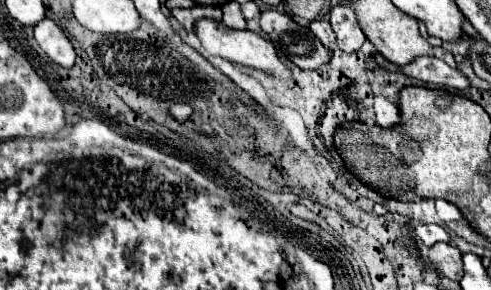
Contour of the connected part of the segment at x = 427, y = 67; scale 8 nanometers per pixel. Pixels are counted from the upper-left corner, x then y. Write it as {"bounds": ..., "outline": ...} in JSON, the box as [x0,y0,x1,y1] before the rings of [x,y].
{"bounds":[375,55,471,91],"outline":[[[375,55],[375,59],[379,65],[387,67],[389,71],[401,71],[401,73],[405,73],[409,77],[417,77],[425,83],[435,83],[441,87],[453,87],[453,89],[461,89],[461,91],[471,87],[471,81],[467,79],[467,75],[461,69],[457,69],[457,67],[453,69],[437,57],[417,57],[417,61],[413,61],[413,65],[407,65],[405,69],[387,63],[381,55]]]}

